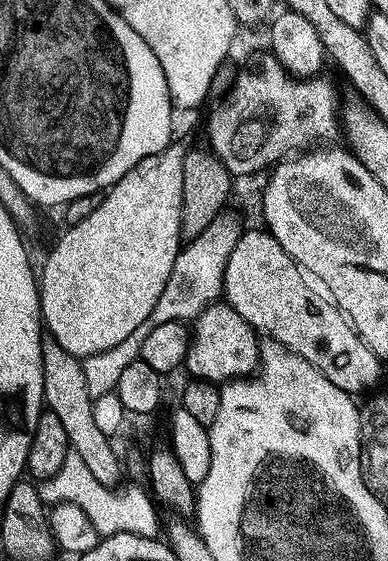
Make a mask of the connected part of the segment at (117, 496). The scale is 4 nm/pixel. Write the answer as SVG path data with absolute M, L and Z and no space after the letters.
M69 449L62 467L54 477L39 480L35 483L38 496L46 506L69 503L78 506L79 509L90 518L91 525L98 531L102 538L114 534L129 531L129 528L140 526L141 535L154 538L158 530L158 513L155 501L149 491L138 487L137 483L129 483L130 486L119 490L106 488L94 477L86 462L78 453Z

